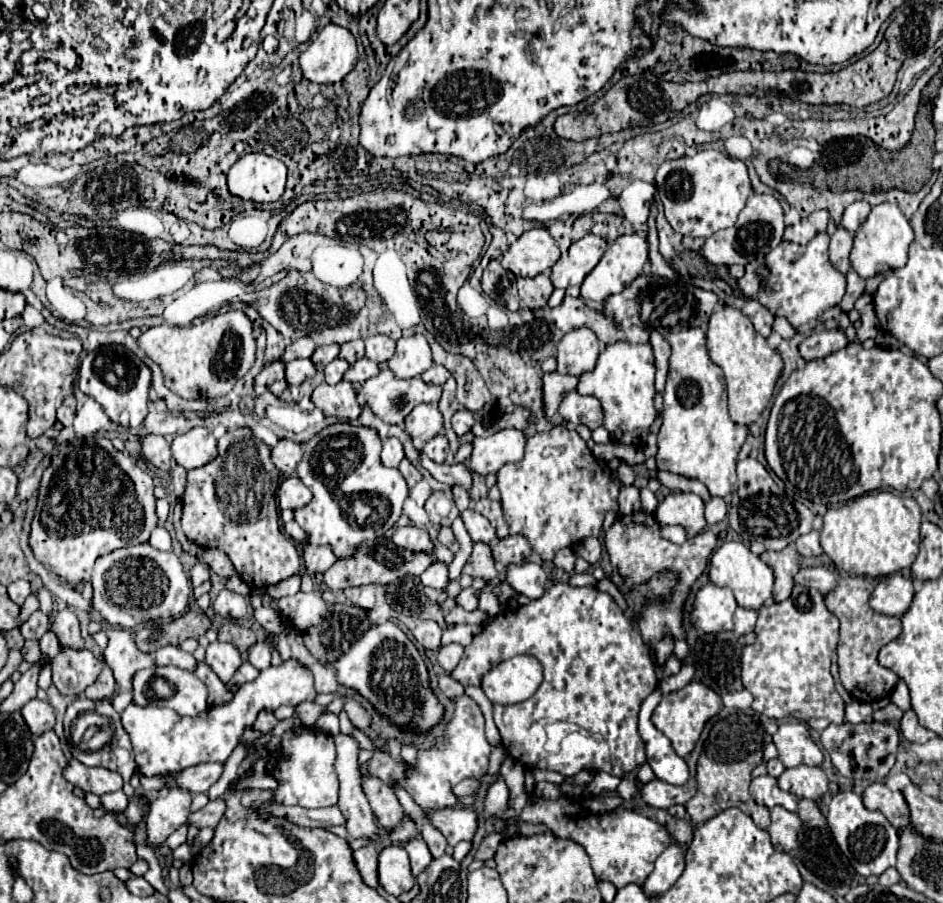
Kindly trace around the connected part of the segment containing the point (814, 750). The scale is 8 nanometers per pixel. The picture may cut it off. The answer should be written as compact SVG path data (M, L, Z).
M787 721L773 735L773 743L779 749L779 761L785 767L797 765L813 765L819 767L823 763L823 751L811 739L807 725L801 721Z

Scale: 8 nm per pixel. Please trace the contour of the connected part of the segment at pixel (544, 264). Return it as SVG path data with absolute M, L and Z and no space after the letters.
M545 227L525 231L503 255L501 265L517 277L535 277L553 267L561 251Z

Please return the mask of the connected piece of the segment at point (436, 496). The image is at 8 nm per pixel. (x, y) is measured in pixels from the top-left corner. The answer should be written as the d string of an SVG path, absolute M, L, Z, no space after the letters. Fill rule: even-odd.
M449 489L447 491L435 491L425 503L425 511L427 511L431 523L443 525L443 527L449 527L459 517L459 509L457 509Z

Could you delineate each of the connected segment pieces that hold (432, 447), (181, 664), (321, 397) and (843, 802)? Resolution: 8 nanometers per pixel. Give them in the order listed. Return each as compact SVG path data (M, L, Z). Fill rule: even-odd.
M439 433L437 437L433 437L431 441L425 443L425 449L423 453L433 459L435 463L445 463L447 457L449 457L449 443L447 443L447 437L443 433Z
M165 645L159 651L155 651L155 659L157 659L157 665L175 665L175 667L187 669L187 671L195 671L195 667L197 667L195 657L191 653L181 651L175 645Z
M339 381L337 385L321 383L315 387L311 401L327 415L337 419L357 419L361 413L361 407L355 399L355 391L349 381Z
M841 791L831 799L827 823L831 827L831 833L841 847L843 855L851 861L855 871L863 877L869 875L881 875L885 869L895 865L897 849L899 849L899 833L897 829L887 821L887 817L881 811L869 811L861 797L853 791Z

